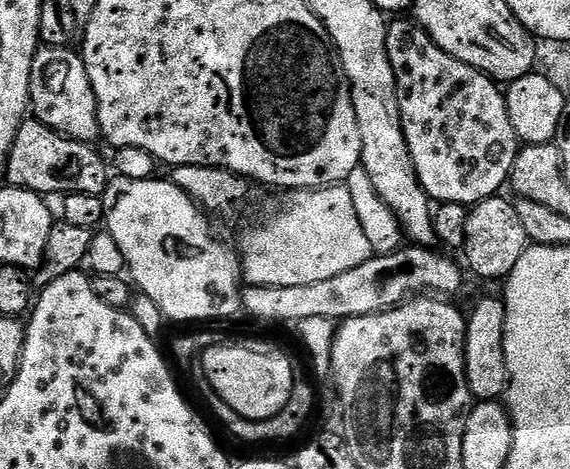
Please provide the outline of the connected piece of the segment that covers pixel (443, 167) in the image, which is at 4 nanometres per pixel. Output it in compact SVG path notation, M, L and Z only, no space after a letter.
M413 21L391 22L386 28L386 48L392 73L396 77L398 108L404 137L408 141L414 172L420 185L431 200L438 203L464 203L473 205L493 199L503 186L507 186L510 170L520 150L520 140L508 117L503 88L484 73L456 61L444 53L428 37L423 27Z

